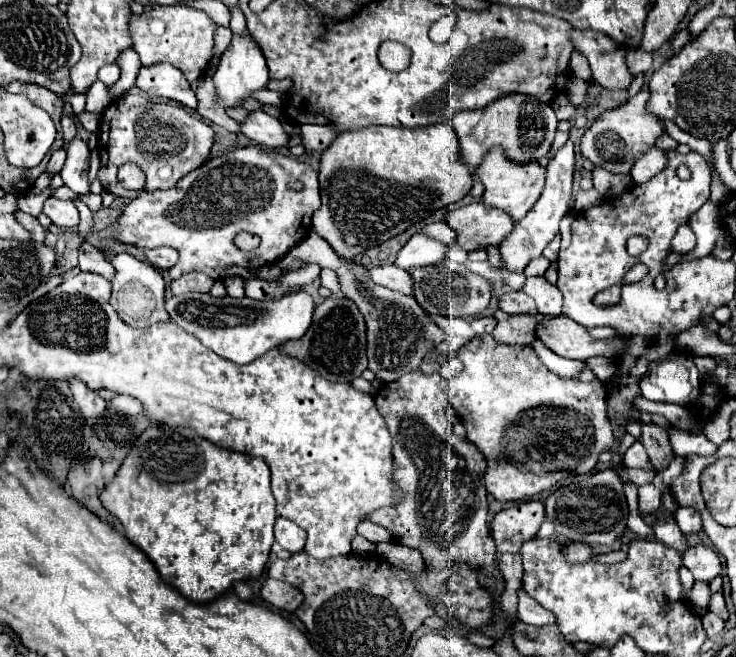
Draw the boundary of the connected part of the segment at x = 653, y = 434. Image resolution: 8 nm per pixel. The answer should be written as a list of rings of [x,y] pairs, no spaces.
[[[653,422],[641,424],[641,442],[657,472],[661,472],[663,468],[669,466],[669,462],[673,458],[673,450],[669,444],[667,430],[663,430],[661,426],[657,426]]]

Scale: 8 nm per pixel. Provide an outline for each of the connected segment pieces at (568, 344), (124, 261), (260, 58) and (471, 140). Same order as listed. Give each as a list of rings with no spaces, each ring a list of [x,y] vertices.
[[[567,316],[543,320],[537,328],[537,338],[555,354],[573,360],[587,360],[593,356],[623,356],[627,346],[619,336],[609,340],[595,340],[581,324],[573,322]]]
[[[115,254],[111,258],[113,268],[117,270],[117,276],[113,278],[113,294],[111,294],[111,306],[119,314],[119,318],[135,328],[147,328],[155,322],[169,322],[169,314],[165,310],[165,280],[161,272],[141,262],[129,254]]]
[[[233,36],[229,48],[221,54],[221,62],[219,68],[213,76],[213,84],[215,84],[215,104],[221,106],[223,110],[241,106],[243,100],[249,100],[253,92],[263,90],[269,82],[269,70],[267,70],[267,62],[263,52],[259,50],[259,46],[253,42],[251,36]]]
[[[511,94],[511,98],[499,98],[483,110],[463,110],[453,118],[455,132],[459,136],[459,162],[463,162],[475,176],[479,164],[489,154],[491,146],[501,146],[511,162],[535,162],[549,152],[557,130],[557,118],[547,102],[525,98],[523,94]]]

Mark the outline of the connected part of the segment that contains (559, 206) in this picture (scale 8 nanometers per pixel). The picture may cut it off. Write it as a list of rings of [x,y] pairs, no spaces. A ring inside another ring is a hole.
[[[567,140],[559,152],[555,154],[555,158],[549,160],[547,166],[547,178],[545,178],[545,188],[541,198],[537,200],[537,204],[533,206],[533,210],[527,214],[527,218],[523,218],[523,222],[519,222],[519,226],[513,228],[513,232],[501,242],[501,266],[495,266],[495,270],[499,272],[517,272],[521,274],[523,268],[527,266],[527,262],[531,258],[541,256],[543,248],[555,238],[555,234],[559,232],[559,222],[563,220],[563,216],[569,212],[569,202],[571,202],[571,192],[573,192],[573,170],[575,170],[575,150],[573,150],[573,142]]]

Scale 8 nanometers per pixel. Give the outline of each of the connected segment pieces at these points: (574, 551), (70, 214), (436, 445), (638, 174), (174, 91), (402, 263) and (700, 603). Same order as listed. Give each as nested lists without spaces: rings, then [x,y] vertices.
[[[569,542],[563,548],[563,552],[565,552],[565,558],[571,560],[571,562],[587,562],[587,560],[597,556],[593,546],[587,544],[587,542]]]
[[[49,198],[43,204],[43,214],[47,214],[51,218],[51,222],[55,226],[61,228],[73,228],[79,224],[79,212],[73,206],[73,202],[65,202],[65,200],[57,200],[57,198]]]
[[[413,370],[387,384],[385,388],[379,388],[379,392],[375,394],[377,410],[385,418],[387,428],[393,436],[393,478],[401,486],[403,498],[399,500],[399,506],[377,510],[375,514],[371,514],[369,520],[391,530],[397,542],[421,550],[425,564],[431,568],[451,568],[455,566],[455,562],[465,560],[473,566],[479,566],[479,570],[485,570],[487,578],[491,580],[491,572],[497,564],[497,550],[487,530],[487,490],[483,486],[485,462],[479,450],[465,438],[459,438],[453,432],[451,424],[445,420],[447,408],[453,409],[447,396],[447,384],[449,380],[443,378],[439,372],[425,374],[421,370]]]
[[[649,148],[631,169],[630,176],[635,185],[645,184],[649,182],[649,178],[653,178],[655,174],[659,174],[663,168],[667,166],[667,156],[663,150],[659,148]]]
[[[155,64],[141,68],[137,76],[137,88],[149,96],[161,96],[175,100],[191,110],[197,110],[197,96],[191,90],[189,82],[183,78],[181,70],[171,64]]]
[[[415,234],[397,252],[395,266],[403,268],[403,270],[411,270],[411,268],[419,268],[419,266],[439,264],[439,262],[443,262],[445,252],[447,252],[445,244],[441,244],[429,236],[423,236],[423,234]]]
[[[695,582],[695,608],[707,610],[709,606],[709,584]]]

